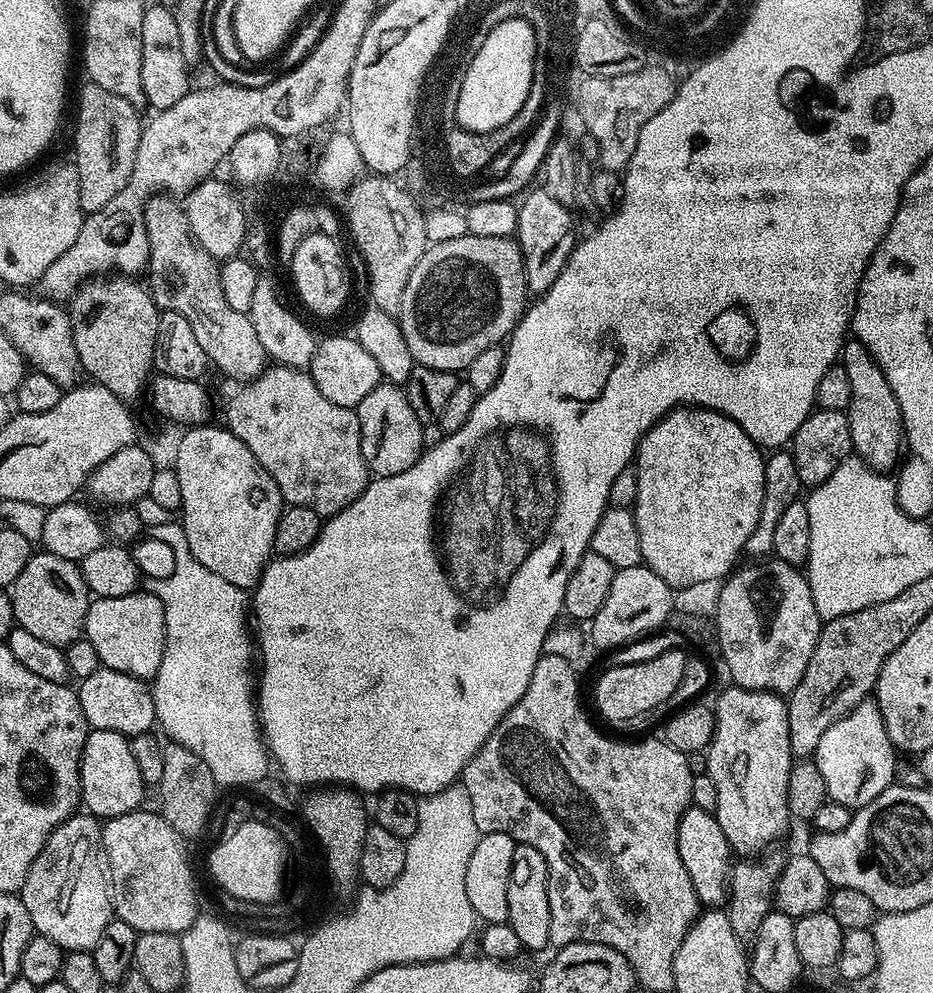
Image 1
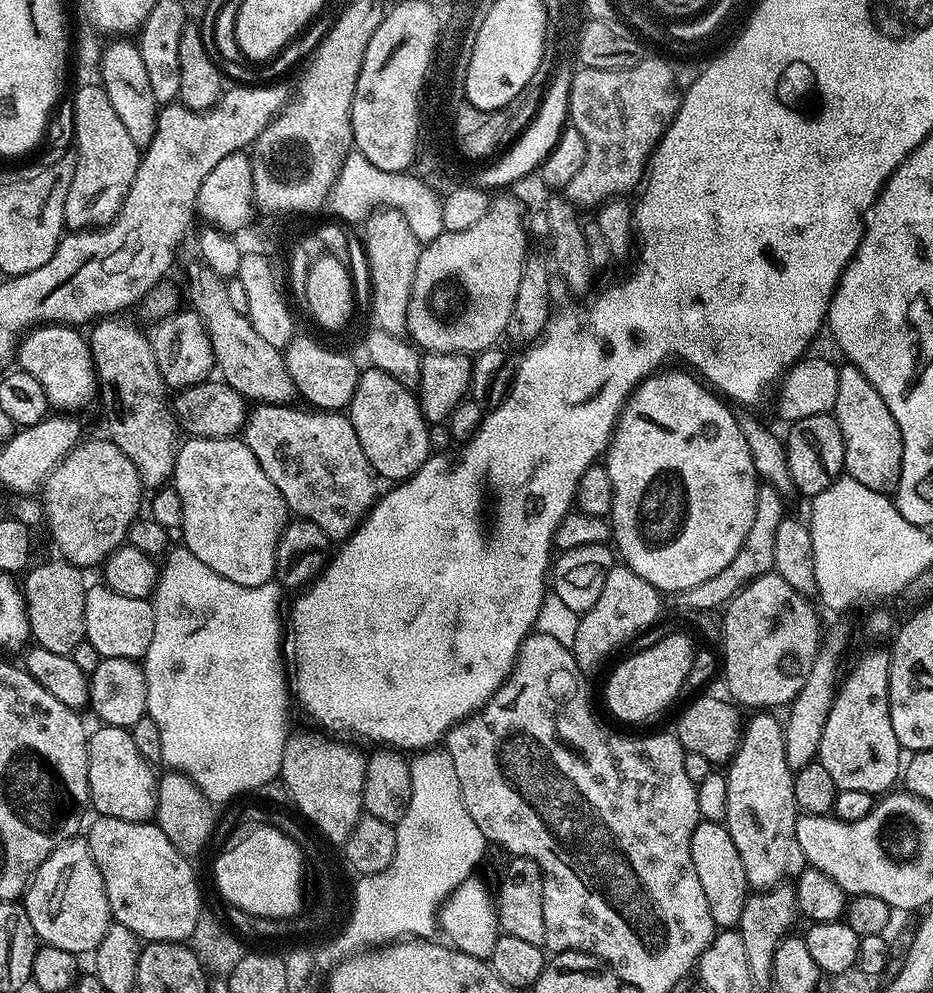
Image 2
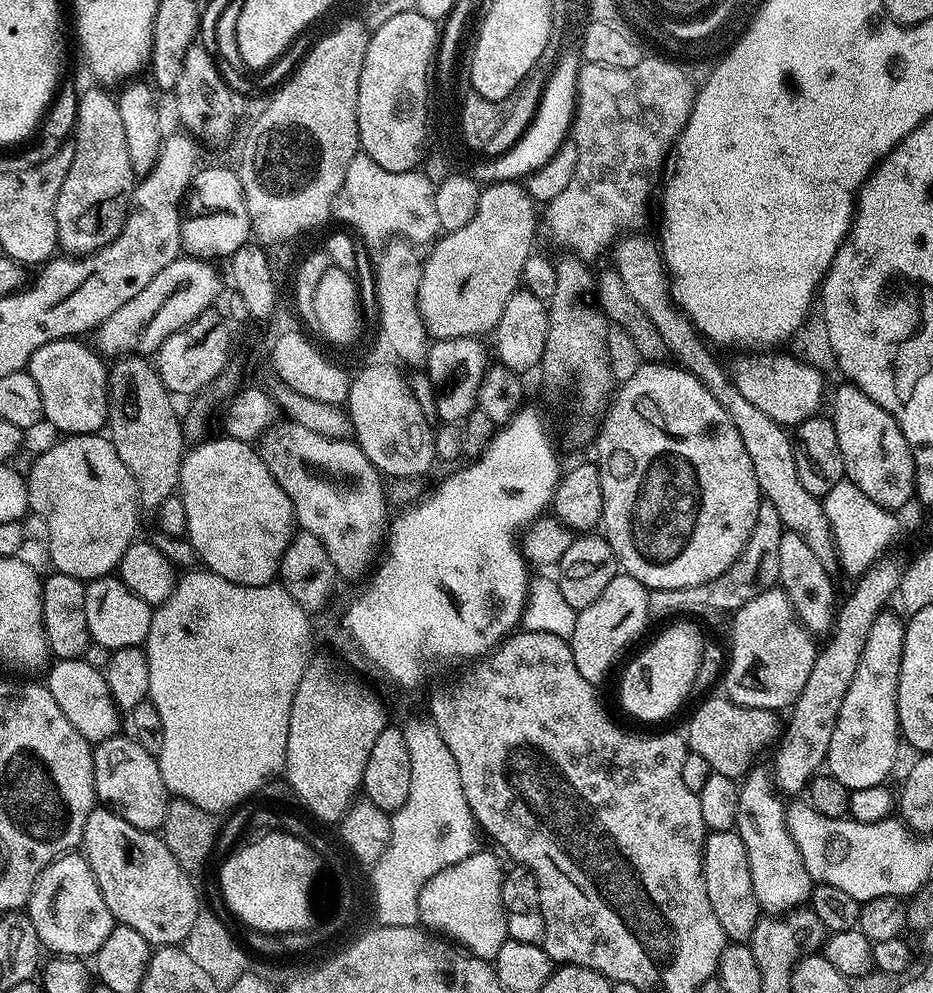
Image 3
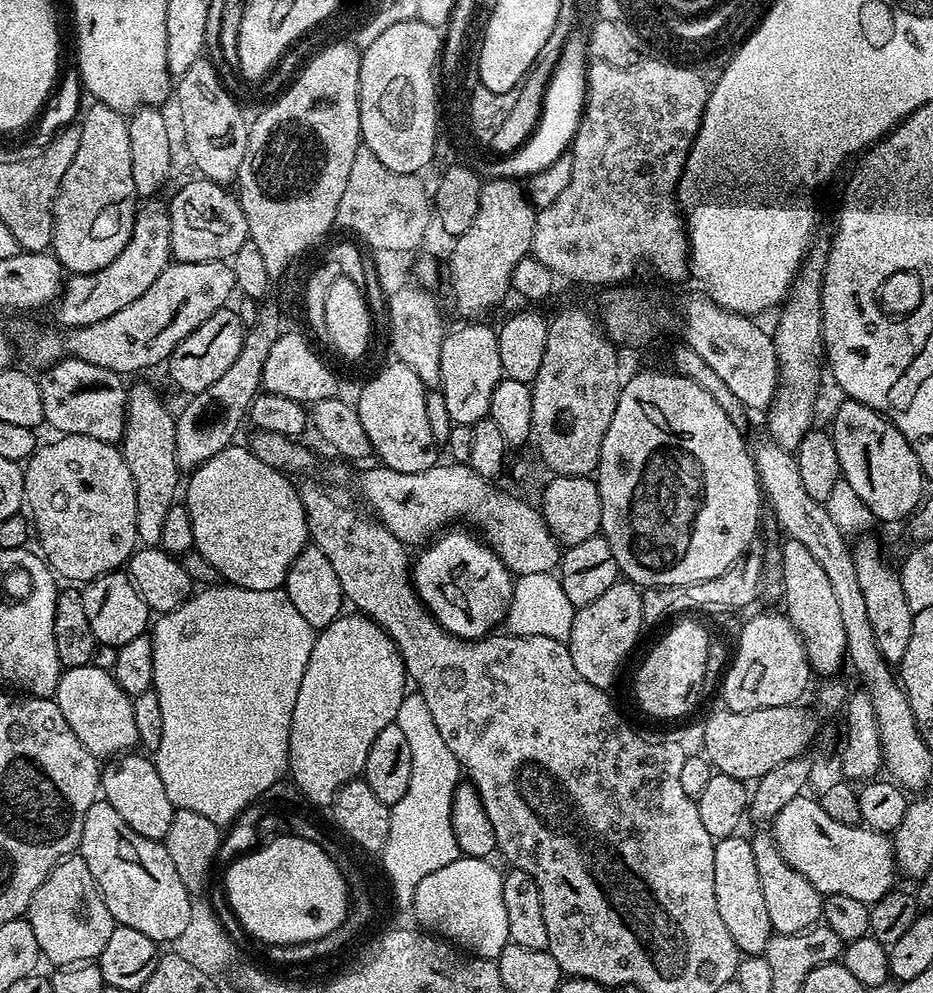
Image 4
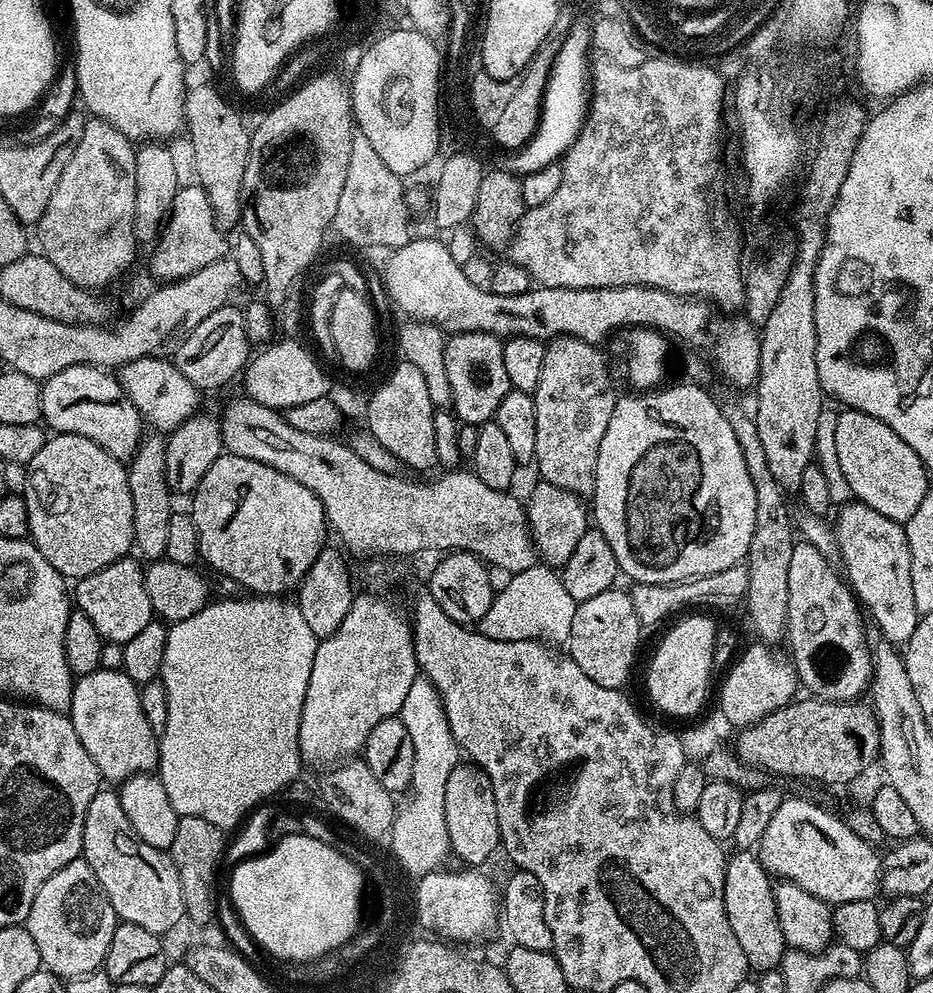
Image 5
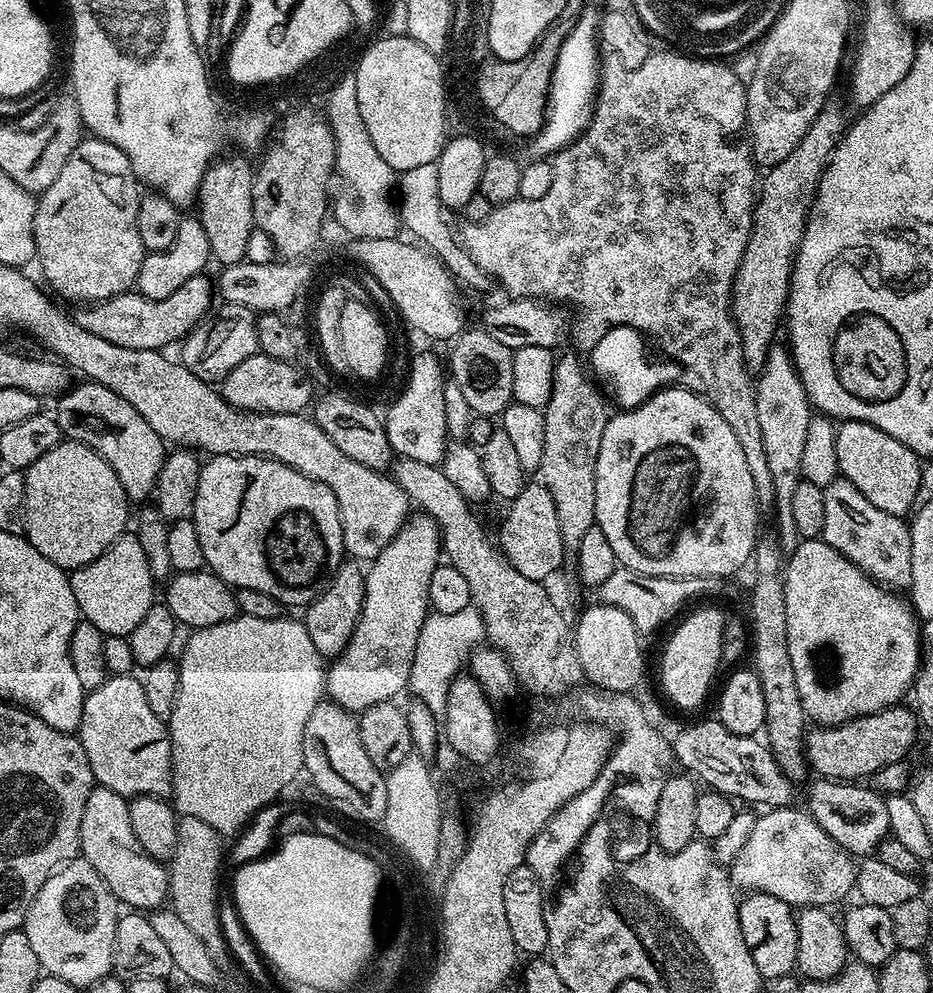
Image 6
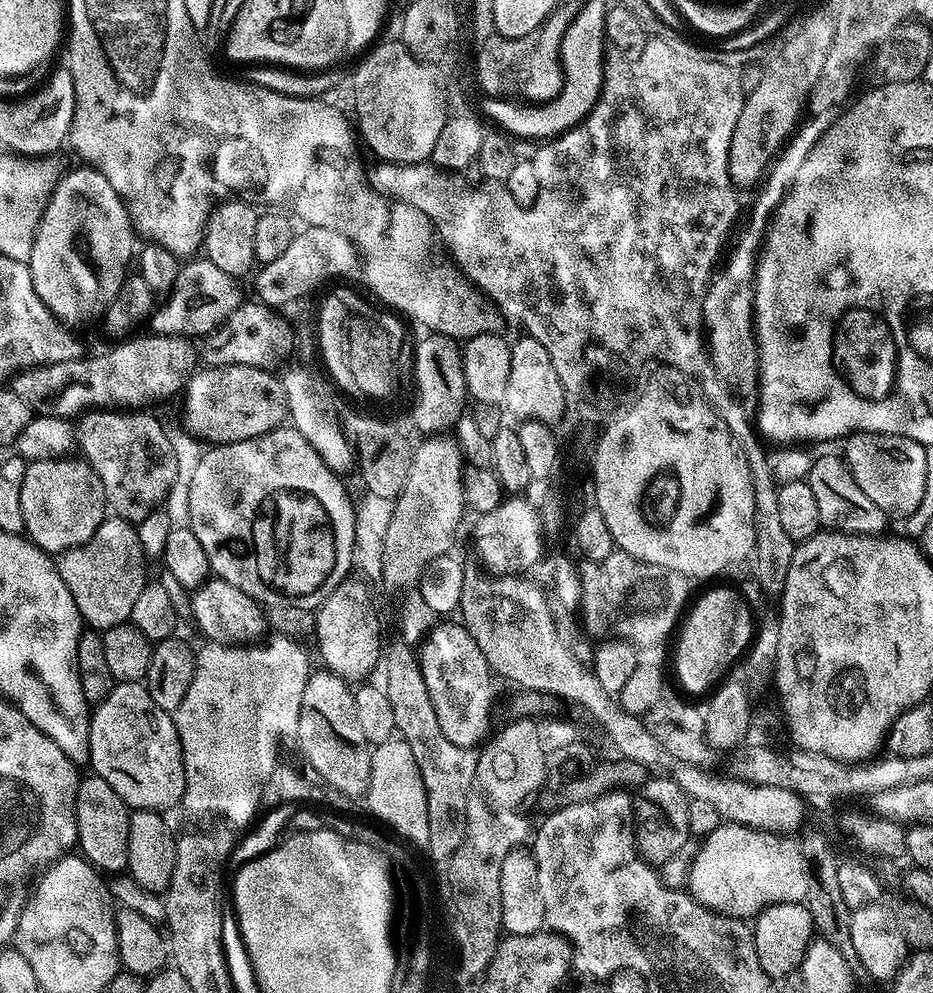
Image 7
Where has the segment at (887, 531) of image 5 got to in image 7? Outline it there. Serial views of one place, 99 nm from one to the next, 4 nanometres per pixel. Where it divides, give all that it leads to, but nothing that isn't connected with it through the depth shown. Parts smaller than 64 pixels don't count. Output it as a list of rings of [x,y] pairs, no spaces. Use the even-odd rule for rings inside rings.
[[[817,455],[807,477],[810,491],[818,502],[818,518],[821,525],[829,532],[844,532],[847,536],[881,535],[886,521],[886,513],[862,491],[862,486],[854,482],[854,474],[848,469],[847,462],[839,455]]]

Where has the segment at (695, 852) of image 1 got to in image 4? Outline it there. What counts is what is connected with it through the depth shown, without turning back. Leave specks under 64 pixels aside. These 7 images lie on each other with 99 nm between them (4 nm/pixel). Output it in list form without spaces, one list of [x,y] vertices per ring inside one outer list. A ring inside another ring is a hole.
[[[737,834],[716,841],[714,902],[718,902],[718,915],[722,917],[730,938],[734,938],[734,946],[738,946],[744,956],[762,956],[774,933],[762,895],[762,882],[758,882],[758,866],[754,863],[752,841],[747,835],[744,837],[744,834]]]

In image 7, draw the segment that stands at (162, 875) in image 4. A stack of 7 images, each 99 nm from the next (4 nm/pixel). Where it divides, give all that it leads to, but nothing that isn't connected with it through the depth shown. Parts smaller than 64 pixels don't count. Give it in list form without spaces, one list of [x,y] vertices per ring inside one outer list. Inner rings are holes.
[[[88,774],[81,779],[76,795],[76,839],[79,851],[89,864],[104,874],[120,874],[129,867],[128,803],[101,776]]]

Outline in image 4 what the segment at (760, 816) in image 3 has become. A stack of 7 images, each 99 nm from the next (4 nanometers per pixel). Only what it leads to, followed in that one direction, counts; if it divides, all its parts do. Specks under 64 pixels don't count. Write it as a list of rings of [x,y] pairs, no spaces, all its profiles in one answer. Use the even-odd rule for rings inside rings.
[[[767,831],[760,832],[751,837],[752,849],[754,850],[754,863],[758,866],[758,882],[762,882],[762,895],[766,902],[766,911],[770,914],[770,926],[773,933],[778,936],[786,934],[798,934],[808,928],[814,928],[821,923],[824,914],[824,896],[813,884],[778,850],[775,840]]]

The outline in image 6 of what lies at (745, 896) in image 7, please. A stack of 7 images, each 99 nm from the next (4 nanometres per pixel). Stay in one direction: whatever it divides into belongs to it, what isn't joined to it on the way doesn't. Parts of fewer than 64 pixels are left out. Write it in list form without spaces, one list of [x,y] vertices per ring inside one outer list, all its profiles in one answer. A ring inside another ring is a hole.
[[[789,806],[757,815],[746,844],[730,865],[730,880],[745,893],[774,894],[797,909],[819,908],[833,906],[855,889],[857,867],[857,861],[837,847],[807,811]]]

